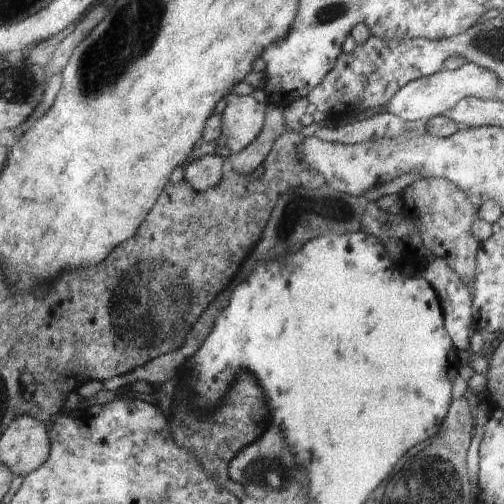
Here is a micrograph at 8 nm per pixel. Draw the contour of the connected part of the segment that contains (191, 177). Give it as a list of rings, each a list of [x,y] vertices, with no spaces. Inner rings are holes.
[[[204,156],[186,164],[184,181],[195,191],[208,192],[220,182],[227,168],[227,160],[222,156]]]

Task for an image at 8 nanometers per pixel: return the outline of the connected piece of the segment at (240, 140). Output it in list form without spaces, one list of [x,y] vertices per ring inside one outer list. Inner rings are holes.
[[[230,94],[228,106],[222,112],[222,136],[226,138],[231,152],[240,152],[251,145],[264,124],[264,104],[258,104],[250,95]]]

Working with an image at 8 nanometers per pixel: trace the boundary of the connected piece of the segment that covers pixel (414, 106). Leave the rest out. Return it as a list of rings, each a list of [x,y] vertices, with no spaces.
[[[466,61],[463,66],[456,68],[456,70],[441,69],[439,73],[411,81],[403,89],[398,90],[381,109],[384,109],[385,113],[398,116],[404,122],[426,120],[450,112],[462,98],[495,99],[494,95],[498,88],[498,82],[499,80],[494,72]]]

